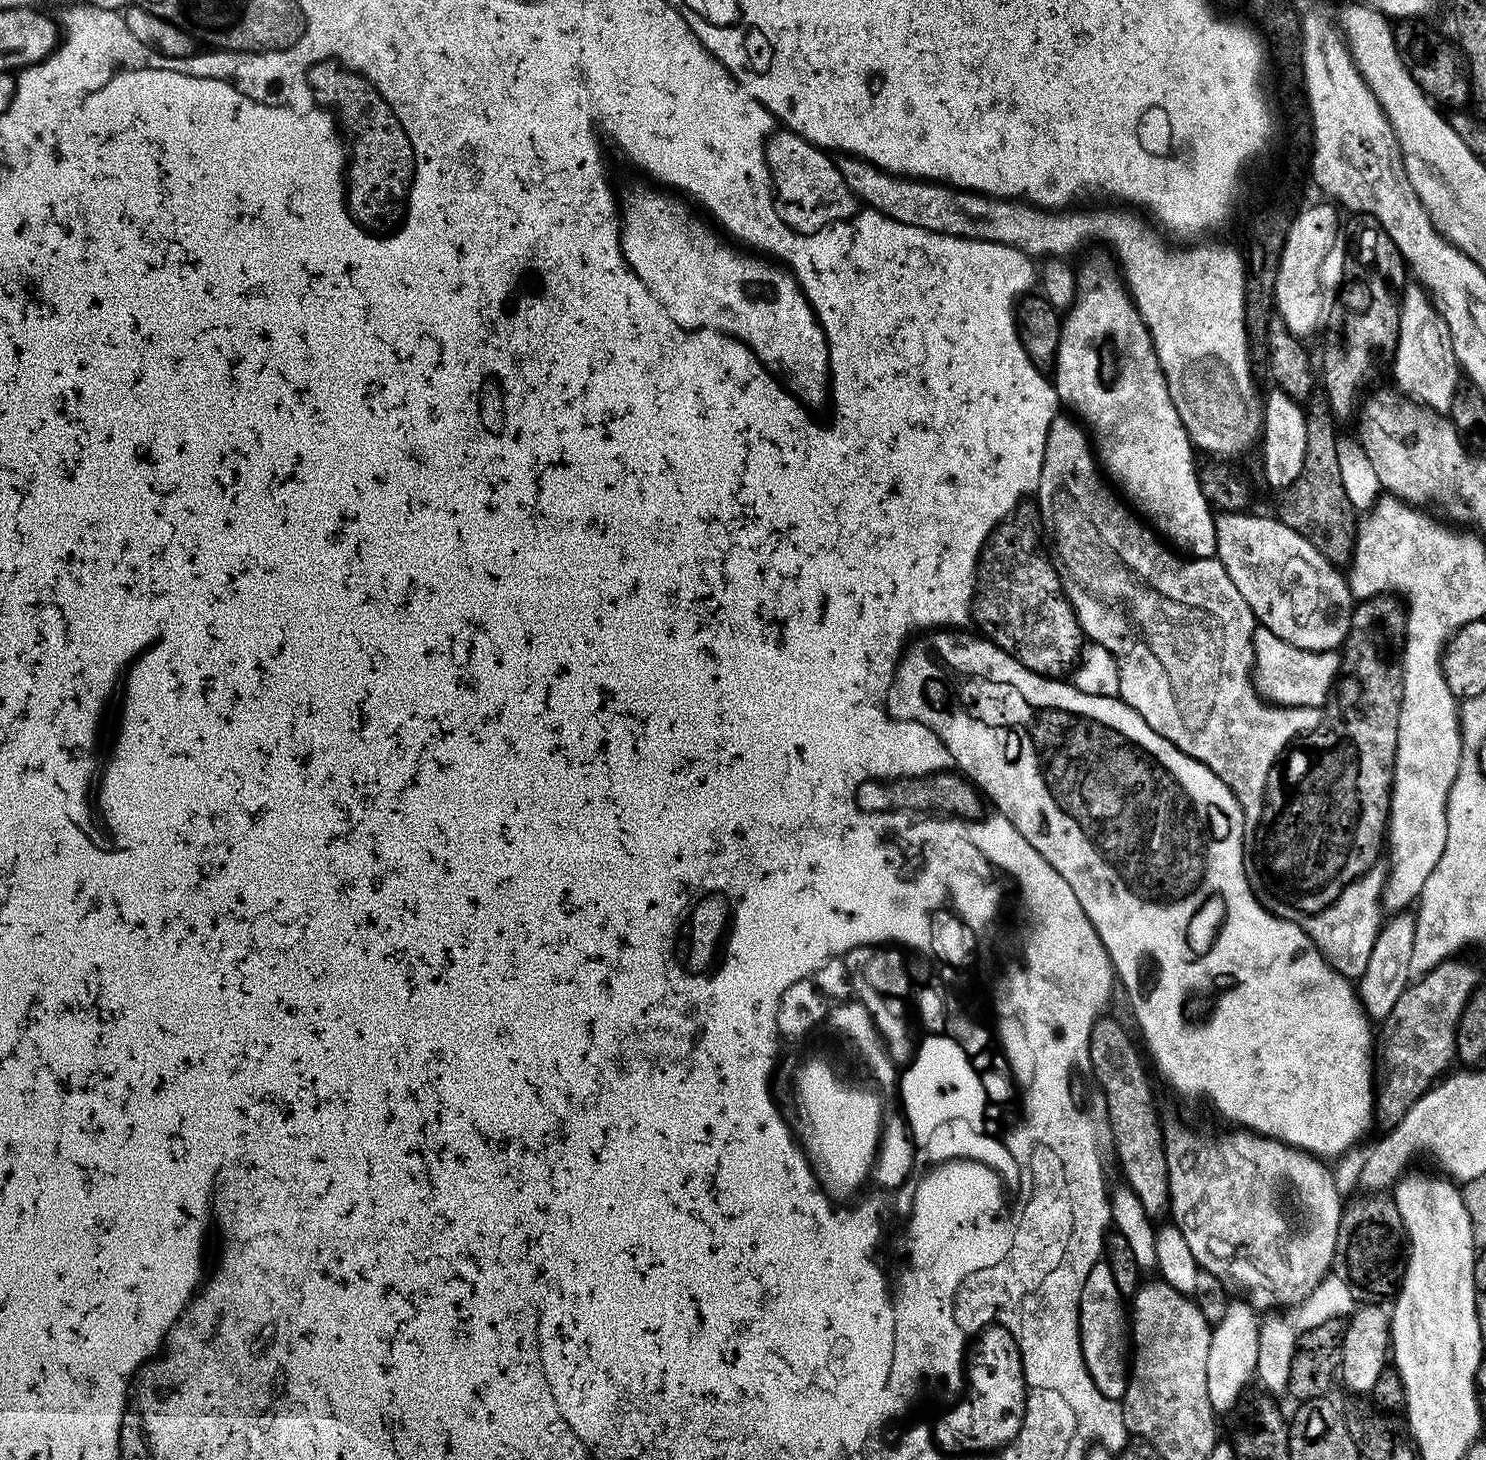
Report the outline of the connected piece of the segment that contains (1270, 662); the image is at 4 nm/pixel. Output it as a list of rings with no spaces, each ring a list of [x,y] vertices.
[[[1268,626],[1257,627],[1254,633],[1254,674],[1260,678],[1259,689],[1271,703],[1290,708],[1319,709],[1320,704],[1330,700],[1334,685],[1341,675],[1339,656],[1341,653],[1336,650],[1300,649],[1266,627]]]

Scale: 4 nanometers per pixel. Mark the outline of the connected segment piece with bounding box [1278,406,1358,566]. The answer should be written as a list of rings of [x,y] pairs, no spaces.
[[[1327,407],[1309,411],[1307,418],[1308,454],[1304,459],[1304,470],[1296,483],[1283,493],[1284,501],[1280,504],[1278,519],[1305,536],[1330,563],[1335,566],[1347,565],[1356,546],[1358,516],[1342,484],[1341,463],[1338,459],[1342,444],[1336,441],[1336,428],[1332,425],[1333,417]]]

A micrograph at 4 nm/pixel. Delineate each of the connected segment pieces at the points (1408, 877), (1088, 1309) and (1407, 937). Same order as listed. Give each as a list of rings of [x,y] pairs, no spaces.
[[[1436,680],[1436,688],[1432,688],[1432,692],[1404,688],[1390,825],[1386,834],[1390,848],[1392,844],[1392,870],[1387,873],[1383,893],[1383,907],[1388,910],[1408,910],[1411,904],[1413,907],[1419,901],[1426,878],[1430,878],[1446,850],[1446,838],[1450,831],[1448,795],[1460,772],[1460,751],[1465,741],[1462,739],[1458,700],[1448,700],[1448,692],[1444,692],[1445,684],[1447,681],[1440,684],[1440,680]]]
[[[1099,1262],[1085,1273],[1079,1295],[1079,1332],[1083,1360],[1091,1380],[1104,1396],[1121,1401],[1130,1375],[1130,1314],[1124,1297],[1113,1284],[1106,1262]]]
[[[1396,914],[1381,927],[1370,952],[1366,970],[1358,979],[1358,995],[1365,1013],[1368,1012],[1377,1022],[1388,1019],[1394,1010],[1394,1002],[1402,998],[1414,973],[1410,966],[1410,956],[1414,954],[1414,936],[1416,934],[1416,917],[1412,914]]]

